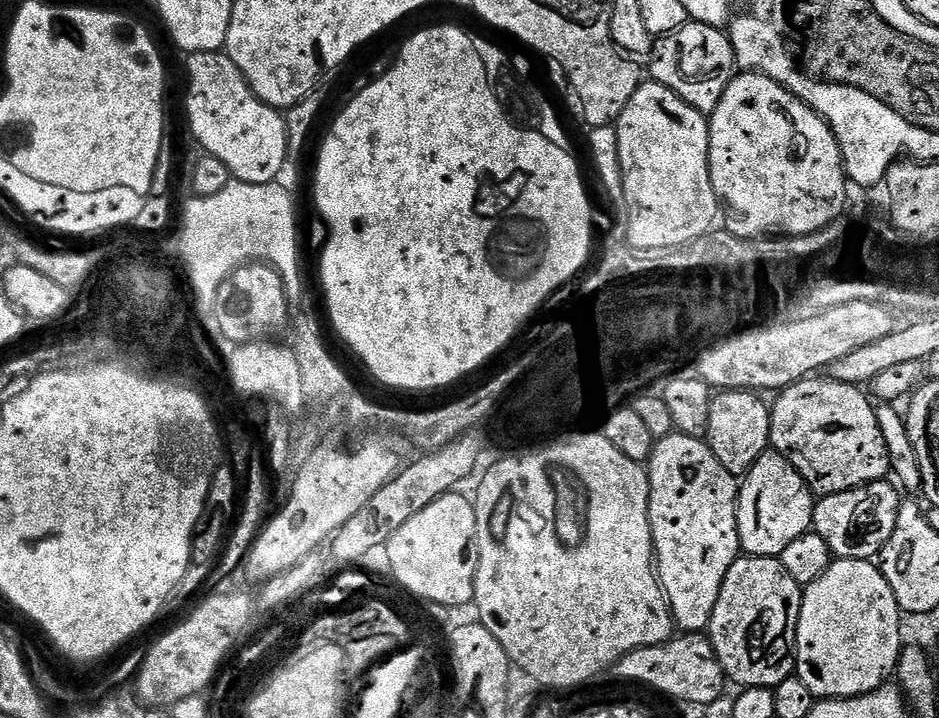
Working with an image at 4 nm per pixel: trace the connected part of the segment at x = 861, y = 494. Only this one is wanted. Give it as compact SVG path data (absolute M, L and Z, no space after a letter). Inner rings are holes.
M887 479L875 480L854 490L821 496L812 510L812 528L826 542L833 557L841 560L875 561L890 542L902 503L902 492L895 483Z

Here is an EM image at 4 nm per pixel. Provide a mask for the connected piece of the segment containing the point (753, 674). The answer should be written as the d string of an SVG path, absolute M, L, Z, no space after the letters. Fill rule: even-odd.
M748 556L746 562L730 566L714 606L706 632L712 641L725 677L741 689L775 690L796 667L796 627L804 597L802 586L786 574L779 563Z

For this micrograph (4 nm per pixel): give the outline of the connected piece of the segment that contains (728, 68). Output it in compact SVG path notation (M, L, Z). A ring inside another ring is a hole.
M683 24L677 32L659 37L647 57L651 79L678 94L694 110L710 114L718 106L722 94L732 77L737 75L738 65L729 33L714 24ZM652 56L652 57L651 57Z

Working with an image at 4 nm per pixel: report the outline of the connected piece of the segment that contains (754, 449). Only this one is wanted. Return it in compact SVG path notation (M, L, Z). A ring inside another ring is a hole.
M724 390L712 398L706 443L714 458L737 478L747 476L754 462L758 462L770 448L772 413L769 405L764 405L759 398L752 390Z

